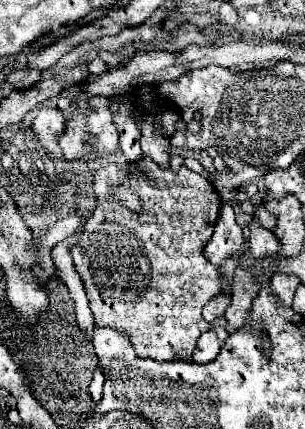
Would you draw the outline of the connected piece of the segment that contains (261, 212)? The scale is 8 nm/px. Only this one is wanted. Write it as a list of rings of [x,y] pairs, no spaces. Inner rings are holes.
[[[259,205],[259,207],[255,209],[253,217],[255,217],[255,219],[257,219],[265,229],[269,229],[269,231],[275,229],[275,215],[271,215],[263,205]]]

